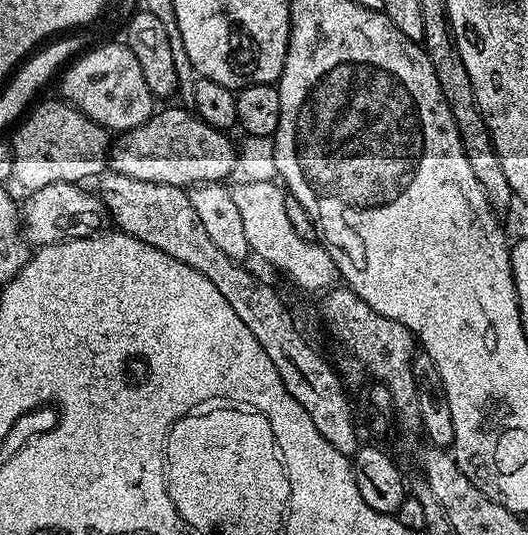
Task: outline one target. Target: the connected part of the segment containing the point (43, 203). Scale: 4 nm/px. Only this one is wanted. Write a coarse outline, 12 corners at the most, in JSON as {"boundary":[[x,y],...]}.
{"boundary":[[76,183],[25,196],[20,230],[35,248],[97,235],[97,194]]}

